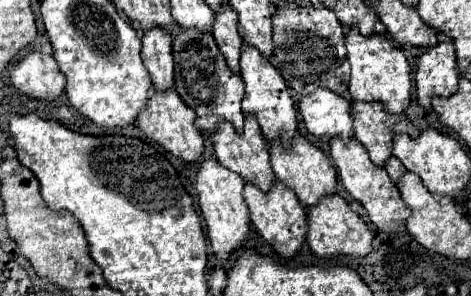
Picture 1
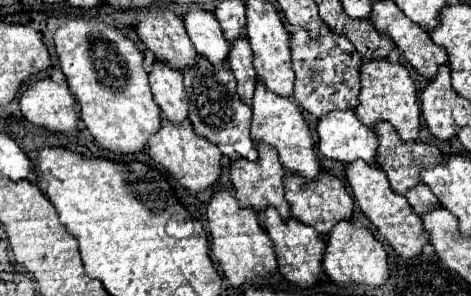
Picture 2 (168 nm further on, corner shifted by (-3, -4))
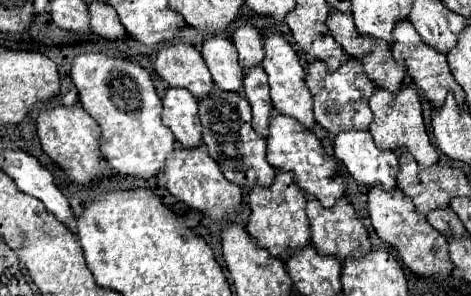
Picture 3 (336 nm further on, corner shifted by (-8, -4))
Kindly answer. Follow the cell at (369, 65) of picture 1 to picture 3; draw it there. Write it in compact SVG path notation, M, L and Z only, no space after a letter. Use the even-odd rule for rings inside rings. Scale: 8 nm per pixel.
M376 86L374 94L370 98L370 108L374 112L374 118L372 118L372 124L370 124L368 130L374 136L376 146L380 146L384 150L396 150L396 148L404 146L420 162L422 168L428 168L434 162L438 162L438 152L430 144L430 138L426 134L426 126L424 126L424 120L422 120L420 92L416 88L402 86L402 90L392 94L392 92Z

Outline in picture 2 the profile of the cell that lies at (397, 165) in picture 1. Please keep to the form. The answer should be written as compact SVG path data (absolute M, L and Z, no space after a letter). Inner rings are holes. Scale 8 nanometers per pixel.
M419 184L417 188L413 188L413 190L407 194L407 200L409 200L409 204L413 206L413 212L415 212L417 216L423 216L425 212L435 210L435 208L441 206L439 200L437 200L437 196L435 196L425 184Z

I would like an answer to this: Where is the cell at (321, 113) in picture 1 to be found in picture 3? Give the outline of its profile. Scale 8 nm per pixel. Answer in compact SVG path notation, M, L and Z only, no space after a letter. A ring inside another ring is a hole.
M344 130L334 136L334 156L344 162L346 170L352 178L364 186L380 184L384 190L396 188L396 172L398 172L398 154L390 150L380 150L374 144L374 138L368 130Z

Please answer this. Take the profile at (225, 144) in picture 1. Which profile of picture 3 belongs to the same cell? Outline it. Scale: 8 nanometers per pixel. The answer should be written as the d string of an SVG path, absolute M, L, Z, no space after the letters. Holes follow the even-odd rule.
M276 170L272 186L252 186L252 190L248 190L246 202L250 208L246 230L256 240L256 244L266 248L272 256L284 260L288 248L302 248L310 242L310 222L304 212L306 194L296 186L292 172Z

